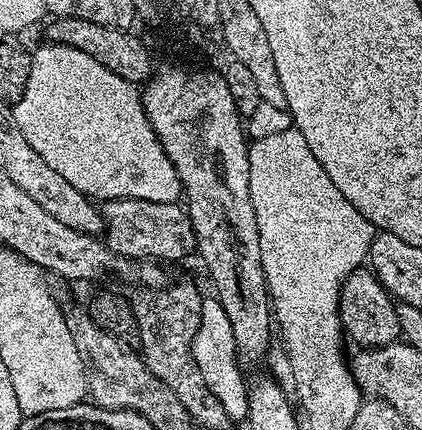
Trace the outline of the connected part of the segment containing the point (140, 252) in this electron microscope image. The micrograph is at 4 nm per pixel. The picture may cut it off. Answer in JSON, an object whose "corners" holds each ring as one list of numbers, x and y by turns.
{"corners":[[141,198,104,200,101,204,105,243,131,260,182,262,196,251,195,231,186,207,176,202,145,202]]}

